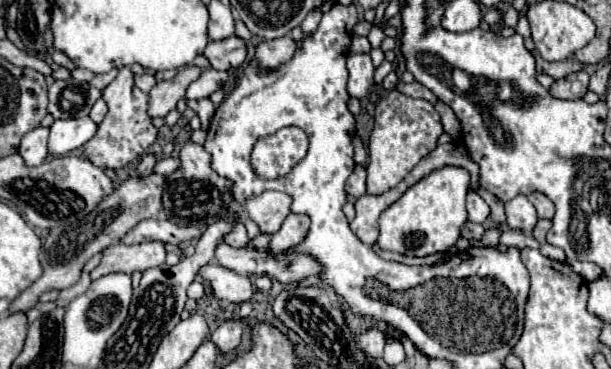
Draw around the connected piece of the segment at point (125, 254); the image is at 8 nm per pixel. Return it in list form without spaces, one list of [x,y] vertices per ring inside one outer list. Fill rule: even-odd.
[[[157,241],[139,243],[139,245],[123,245],[115,243],[103,251],[101,263],[91,271],[91,279],[99,279],[109,273],[127,273],[147,271],[151,267],[159,267],[165,263],[165,245]]]

